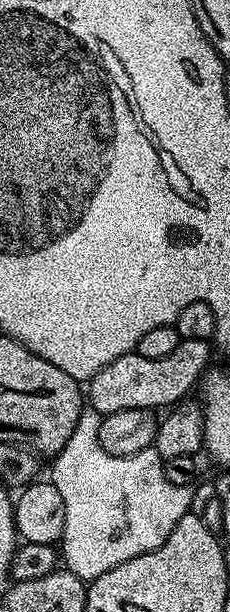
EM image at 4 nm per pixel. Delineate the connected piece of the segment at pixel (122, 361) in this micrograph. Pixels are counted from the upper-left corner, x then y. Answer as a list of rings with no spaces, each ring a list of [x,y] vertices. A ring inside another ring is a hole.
[[[182,340],[171,356],[163,356],[159,360],[147,360],[147,356],[139,356],[136,352],[119,356],[119,360],[111,360],[111,364],[89,379],[88,405],[101,416],[124,410],[153,412],[156,406],[176,407],[182,401],[180,398],[193,385],[194,389],[202,381],[205,371],[210,369],[209,348],[210,343],[203,340]]]

